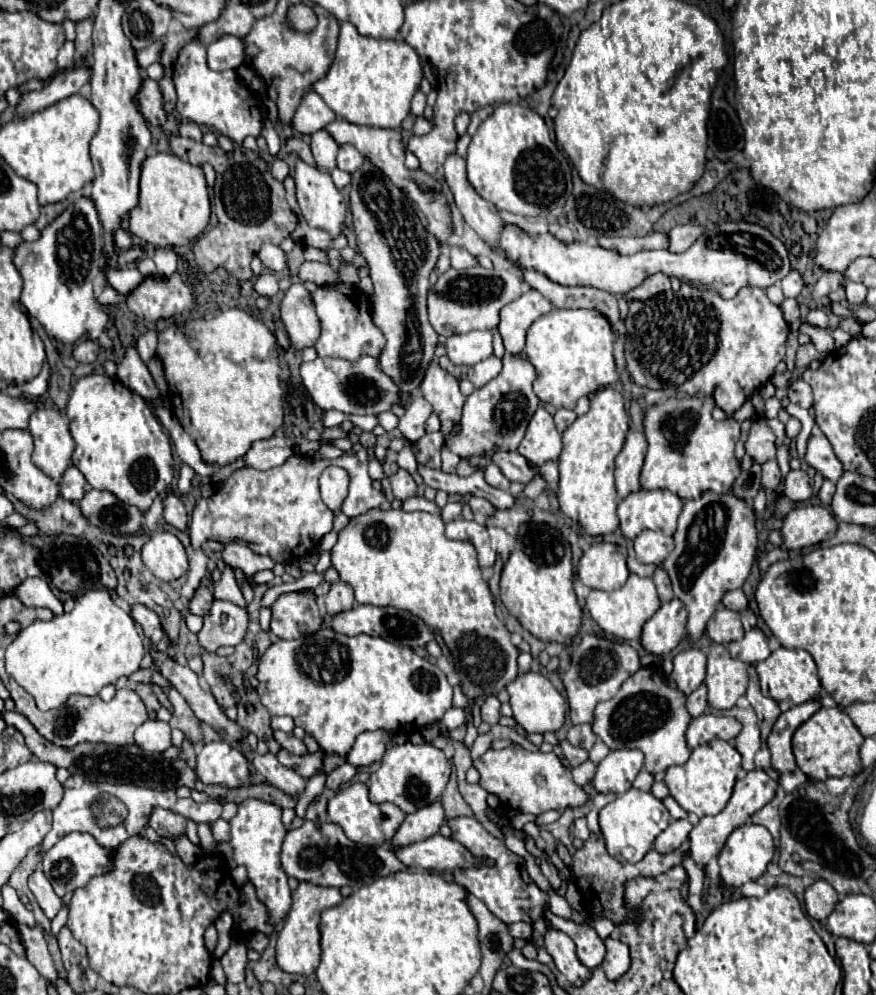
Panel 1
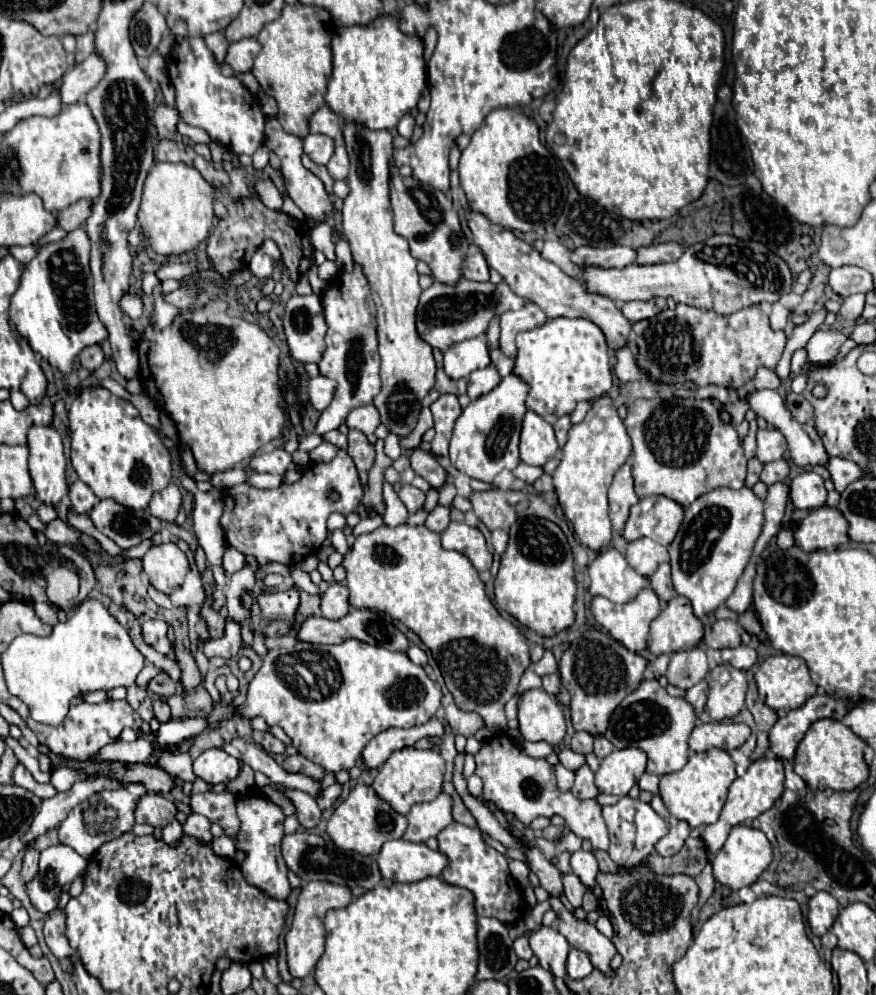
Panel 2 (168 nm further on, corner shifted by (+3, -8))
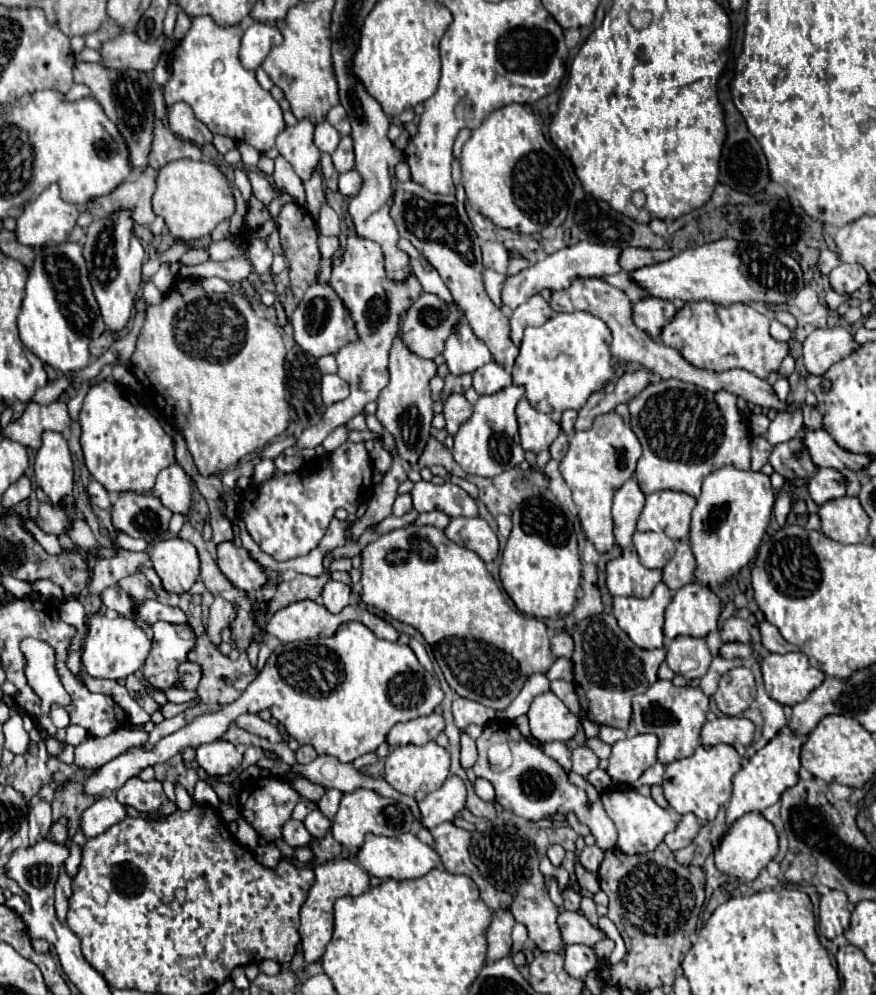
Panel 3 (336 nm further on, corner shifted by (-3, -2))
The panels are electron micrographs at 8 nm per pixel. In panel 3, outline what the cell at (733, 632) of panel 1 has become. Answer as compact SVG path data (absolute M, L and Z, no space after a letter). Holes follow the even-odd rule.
M731 616L729 620L725 620L725 624L721 628L721 640L723 642L743 642L743 644L749 644L751 636L749 636L749 630L745 626L745 620L741 620L739 616Z

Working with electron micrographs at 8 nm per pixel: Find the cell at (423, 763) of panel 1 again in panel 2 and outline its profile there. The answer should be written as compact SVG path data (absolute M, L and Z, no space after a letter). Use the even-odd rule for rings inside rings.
M403 748L397 750L389 756L389 760L379 768L379 774L371 788L377 792L381 800L385 800L395 812L399 814L409 814L411 806L429 802L441 794L441 784L443 784L443 772L445 772L445 762L439 752L435 750L415 750L415 748Z

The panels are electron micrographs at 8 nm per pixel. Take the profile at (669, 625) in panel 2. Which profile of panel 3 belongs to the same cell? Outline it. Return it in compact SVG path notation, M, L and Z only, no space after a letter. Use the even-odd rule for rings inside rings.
M699 582L679 588L665 610L665 636L669 640L687 634L705 638L717 628L721 614L721 600L715 592Z

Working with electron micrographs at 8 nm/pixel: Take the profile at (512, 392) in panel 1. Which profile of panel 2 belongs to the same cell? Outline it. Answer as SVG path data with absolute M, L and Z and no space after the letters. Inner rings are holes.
M509 374L491 392L473 400L455 422L449 444L451 466L483 482L493 482L501 470L513 470L519 464L519 434L527 412L527 392L529 386L517 374Z

